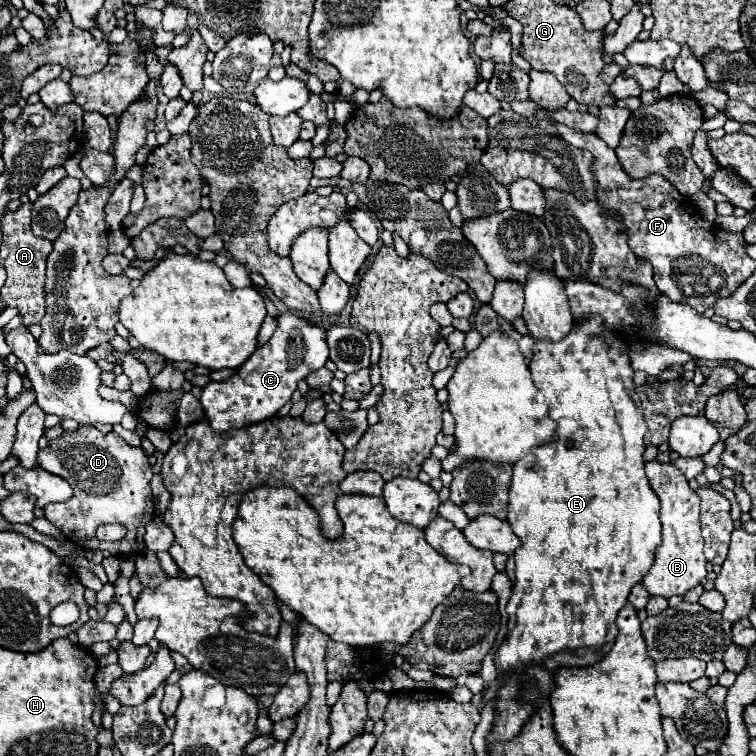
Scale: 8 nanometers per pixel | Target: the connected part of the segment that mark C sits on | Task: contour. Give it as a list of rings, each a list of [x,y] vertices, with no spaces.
[[[283,312],[279,318],[277,330],[271,336],[271,340],[253,352],[253,356],[235,370],[235,374],[221,382],[209,382],[201,392],[201,404],[205,410],[205,416],[215,432],[225,432],[233,428],[245,428],[249,424],[257,424],[261,420],[267,420],[269,416],[275,416],[289,400],[291,394],[297,390],[297,384],[309,376],[309,372],[315,372],[317,368],[323,368],[329,356],[329,348],[325,342],[325,330],[321,326],[309,324],[307,320],[295,316],[293,312]]]

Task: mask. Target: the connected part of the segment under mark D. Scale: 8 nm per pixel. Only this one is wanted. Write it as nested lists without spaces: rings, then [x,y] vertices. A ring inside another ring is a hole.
[[[79,426],[77,432],[65,432],[61,438],[49,442],[45,450],[39,450],[39,466],[65,478],[73,486],[73,498],[45,508],[45,518],[57,526],[67,540],[79,548],[107,550],[113,556],[139,556],[147,550],[143,540],[145,524],[153,520],[155,504],[149,488],[153,470],[141,446],[129,446],[115,432],[101,434],[95,426]],[[113,522],[127,528],[125,538],[119,542],[97,540],[95,528]]]

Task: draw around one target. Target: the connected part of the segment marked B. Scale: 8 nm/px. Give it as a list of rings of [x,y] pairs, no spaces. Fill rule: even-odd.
[[[651,460],[645,464],[645,474],[661,502],[659,518],[663,524],[663,540],[655,552],[655,564],[643,578],[643,586],[651,596],[685,596],[707,576],[707,560],[703,556],[703,538],[699,530],[699,496],[689,488],[683,472],[679,472],[673,464]]]

